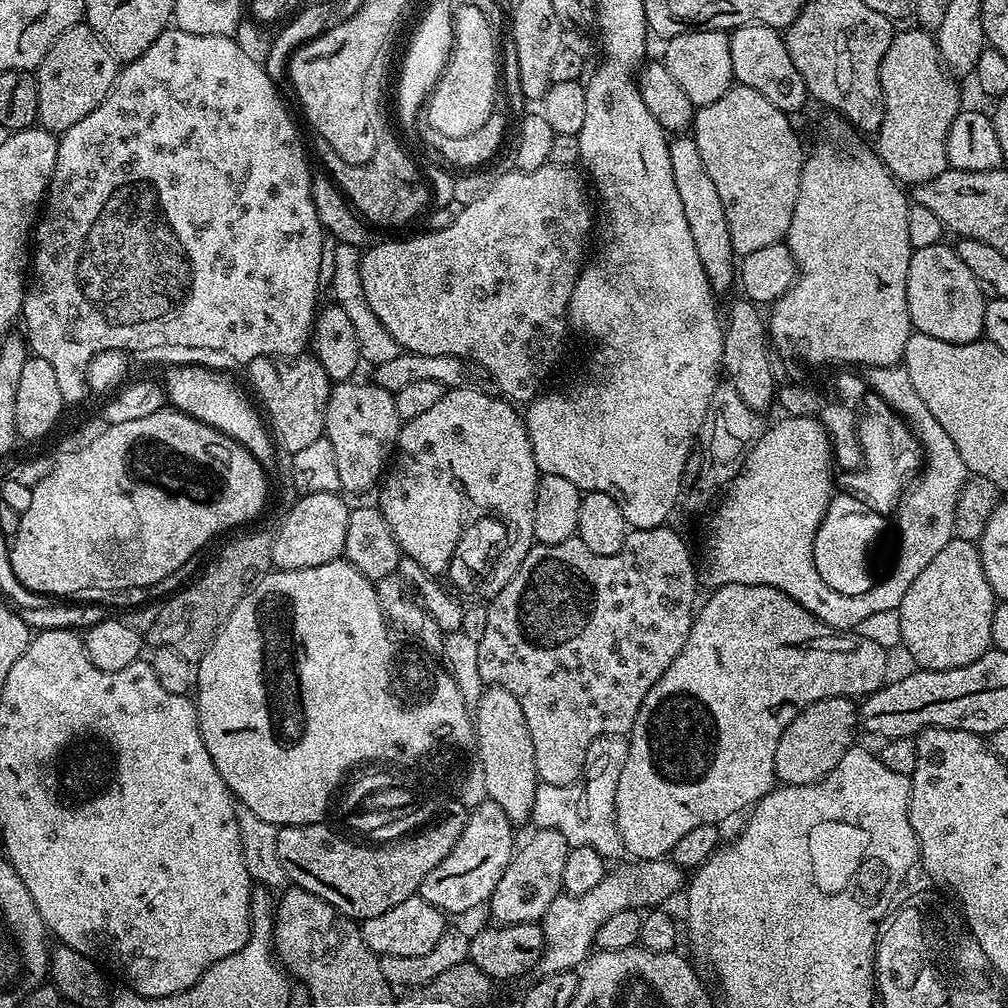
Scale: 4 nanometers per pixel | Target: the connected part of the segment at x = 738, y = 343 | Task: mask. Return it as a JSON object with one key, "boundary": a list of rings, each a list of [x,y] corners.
{"boundary":[[[737,298],[726,312],[724,329],[724,362],[723,375],[727,383],[732,384],[748,407],[764,410],[773,407],[774,397],[777,395],[778,383],[772,373],[772,360],[768,357],[770,337],[766,327],[765,317],[760,316],[761,309],[750,300]]]}

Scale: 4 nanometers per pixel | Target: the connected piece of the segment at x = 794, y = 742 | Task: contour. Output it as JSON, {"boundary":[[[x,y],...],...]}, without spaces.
{"boundary":[[[835,696],[814,702],[806,706],[782,730],[782,738],[778,738],[778,746],[774,750],[774,766],[776,778],[784,786],[801,786],[816,784],[823,776],[830,774],[838,762],[842,762],[842,754],[853,747],[858,732],[858,704],[855,699],[846,696]]]}

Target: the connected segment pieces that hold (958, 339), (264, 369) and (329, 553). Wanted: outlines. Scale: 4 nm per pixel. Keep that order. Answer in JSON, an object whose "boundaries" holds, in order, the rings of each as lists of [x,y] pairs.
{"boundaries":[[[[941,242],[934,246],[922,246],[913,251],[910,258],[910,270],[906,274],[906,302],[910,322],[915,331],[922,334],[930,334],[930,338],[938,338],[942,342],[951,344],[969,344],[981,339],[984,335],[984,305],[986,303],[985,293],[979,282],[970,274],[966,262],[958,258],[955,247]]],[[[311,355],[289,359],[279,368],[277,361],[270,356],[259,356],[247,361],[248,380],[256,391],[255,399],[266,413],[267,423],[275,443],[285,453],[291,454],[310,446],[319,436],[325,435],[324,415],[327,412],[327,400],[330,381],[326,370]]],[[[335,492],[304,494],[289,510],[272,541],[272,563],[279,571],[306,570],[314,566],[326,566],[341,559],[346,546],[346,526],[350,504],[343,495]]]]}

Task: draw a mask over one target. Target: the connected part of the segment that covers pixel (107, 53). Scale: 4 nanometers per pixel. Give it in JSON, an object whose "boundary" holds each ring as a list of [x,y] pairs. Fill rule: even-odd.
{"boundary":[[[86,22],[63,32],[35,71],[38,86],[37,123],[53,134],[62,134],[96,109],[113,86],[118,62],[104,41]]]}

